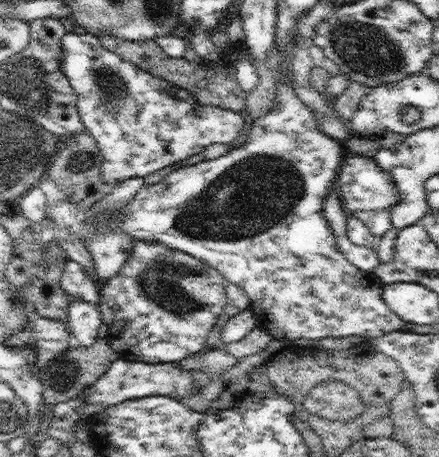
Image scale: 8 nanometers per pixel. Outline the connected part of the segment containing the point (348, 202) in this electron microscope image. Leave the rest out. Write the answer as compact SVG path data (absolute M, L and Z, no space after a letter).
M346 152L346 158L343 159L335 179L335 186L340 189L344 209L349 215L360 210L392 210L400 202L395 182L390 174L366 154L349 153L348 157Z

